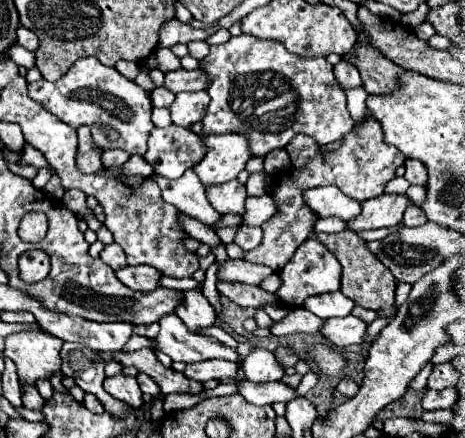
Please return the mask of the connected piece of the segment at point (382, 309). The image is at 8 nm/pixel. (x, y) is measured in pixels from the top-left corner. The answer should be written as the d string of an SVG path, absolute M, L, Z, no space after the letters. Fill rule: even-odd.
M348 229L340 231L340 233L334 233L334 235L318 233L316 239L322 245L326 245L326 249L342 265L342 287L340 287L340 291L344 295L348 295L356 305L376 311L380 317L392 317L396 313L396 309L394 309L396 279L390 273L390 269L368 251L368 245L366 245L364 239L360 239L354 231L348 231Z

